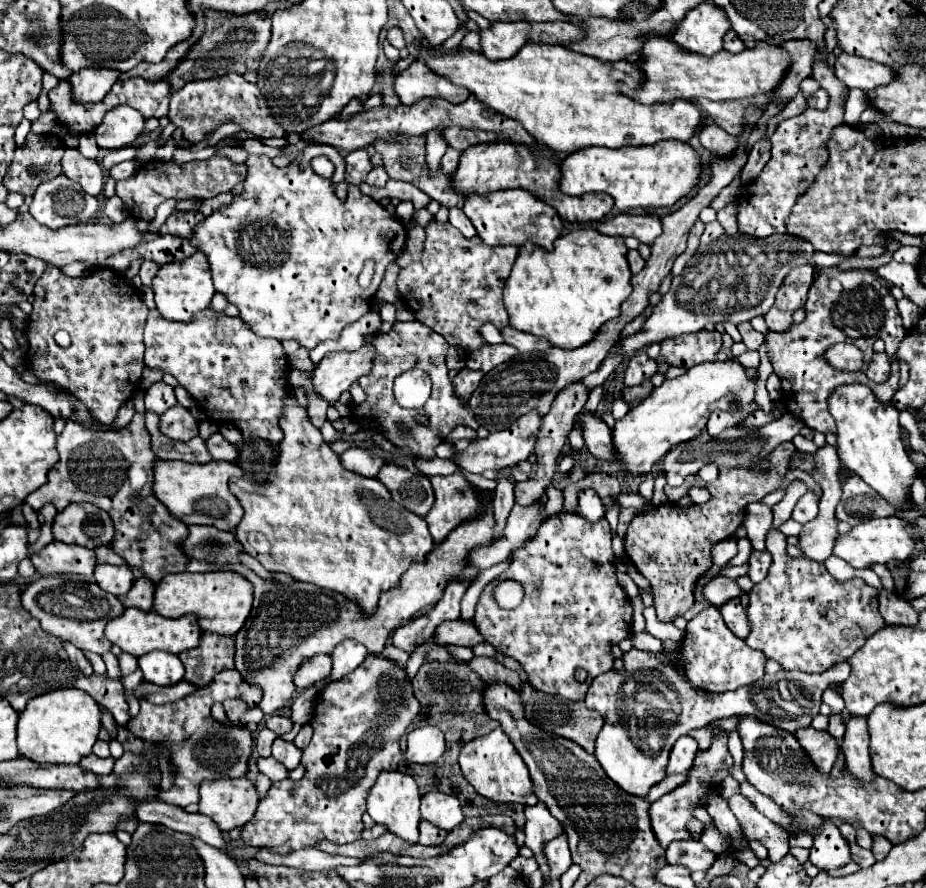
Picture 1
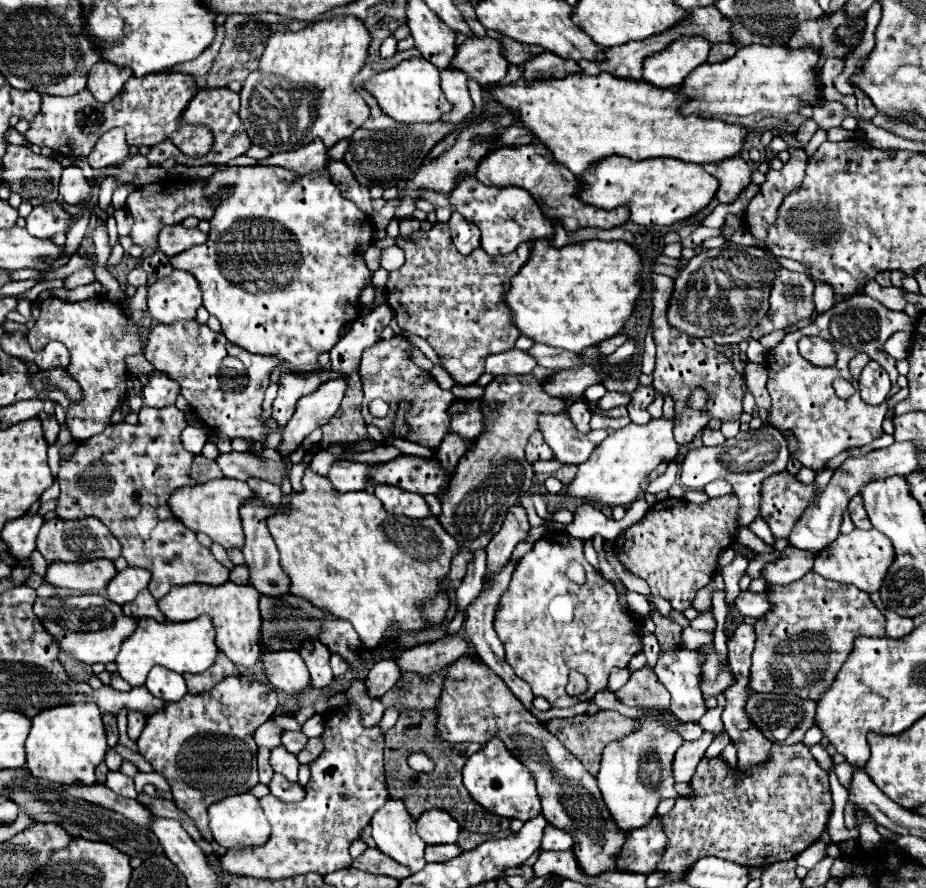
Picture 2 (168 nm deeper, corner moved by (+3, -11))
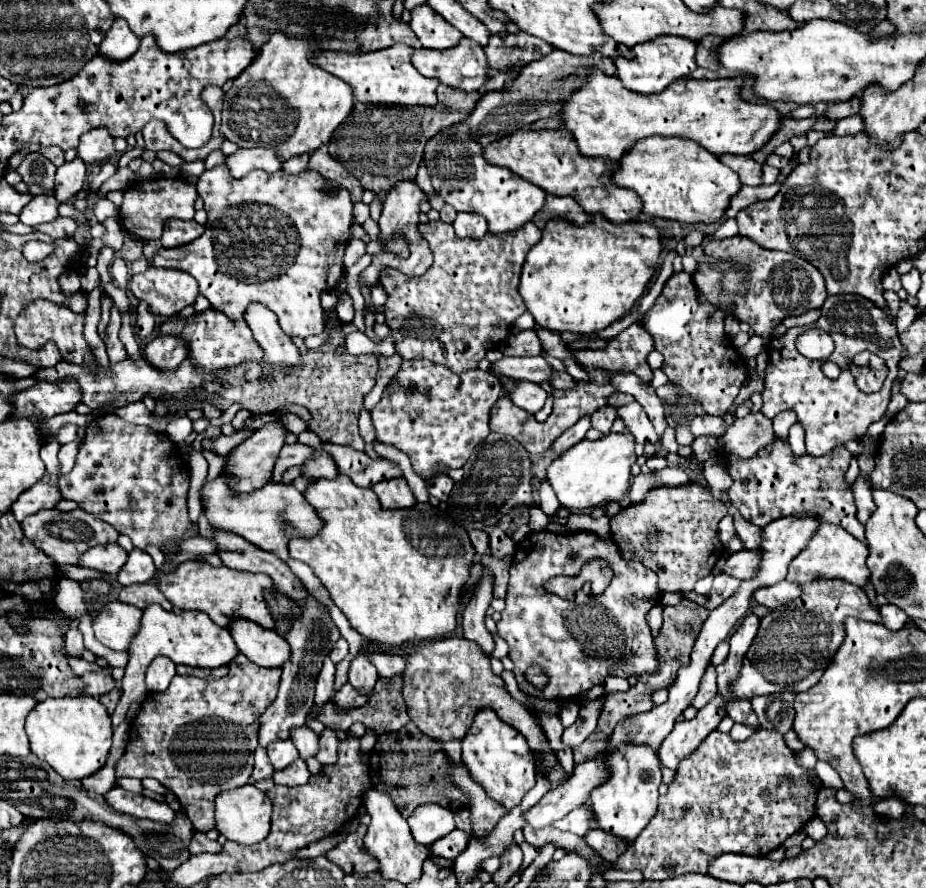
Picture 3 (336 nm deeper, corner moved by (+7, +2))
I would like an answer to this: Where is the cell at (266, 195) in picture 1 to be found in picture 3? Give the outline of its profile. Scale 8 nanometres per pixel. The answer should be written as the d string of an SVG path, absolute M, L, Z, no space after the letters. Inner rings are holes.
M223 165L203 171L197 191L205 201L207 211L205 233L183 247L161 247L153 255L151 265L159 269L179 269L193 275L199 283L199 293L211 301L211 307L231 319L243 319L247 305L259 301L279 317L279 325L289 337L299 335L305 339L309 335L319 335L325 325L319 295L321 291L333 289L339 279L343 279L343 253L351 239L353 225L353 203L349 193L343 189L339 193L325 193L321 191L321 185L325 185L325 179L315 171L301 171L299 175L287 175L283 171L251 171L243 179L233 179ZM219 217L229 217L229 225L223 225ZM239 217L245 217L245 225L239 225Z

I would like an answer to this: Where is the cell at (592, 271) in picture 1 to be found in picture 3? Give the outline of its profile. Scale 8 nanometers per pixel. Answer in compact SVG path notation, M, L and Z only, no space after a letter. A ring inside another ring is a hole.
M593 215L585 225L573 225L567 219L551 219L545 223L543 239L527 253L519 293L527 305L527 311L535 317L539 327L549 331L573 331L573 333L593 333L605 329L613 321L621 319L633 303L643 295L647 283L659 269L659 255L663 251L659 229L651 223L607 223L603 215Z

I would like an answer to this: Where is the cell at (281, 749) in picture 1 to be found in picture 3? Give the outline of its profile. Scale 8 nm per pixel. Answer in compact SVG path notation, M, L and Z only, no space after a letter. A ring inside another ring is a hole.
M291 739L271 743L267 747L267 755L269 755L269 759L271 759L271 763L273 763L275 769L285 769L289 763L293 763L299 757Z

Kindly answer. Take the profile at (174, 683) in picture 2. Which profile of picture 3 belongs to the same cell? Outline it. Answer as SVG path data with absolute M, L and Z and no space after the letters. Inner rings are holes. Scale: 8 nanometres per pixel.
M157 657L153 659L153 663L147 667L147 689L157 693L157 691L167 691L171 679L175 677L175 665L171 663L171 659L165 657Z

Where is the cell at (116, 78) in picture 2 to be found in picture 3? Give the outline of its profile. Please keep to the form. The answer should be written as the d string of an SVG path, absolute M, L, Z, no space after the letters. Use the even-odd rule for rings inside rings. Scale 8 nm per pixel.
M115 19L113 27L109 29L107 37L101 43L101 55L107 55L113 61L123 61L129 59L129 55L133 55L139 47L141 39L137 39L137 35L133 35L133 31L129 31L129 25L123 19Z

